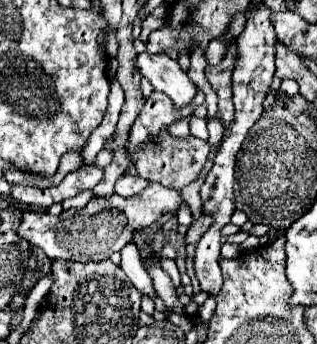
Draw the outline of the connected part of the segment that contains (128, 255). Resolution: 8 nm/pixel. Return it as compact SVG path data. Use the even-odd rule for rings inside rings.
M128 242L122 250L120 250L120 256L122 256L122 262L120 262L120 268L124 270L124 274L130 278L130 282L134 282L134 286L138 286L138 290L142 294L148 294L150 298L154 298L154 288L152 288L152 278L150 274L146 272L144 264L142 264L142 258L140 258L140 252L138 252L138 246L134 242Z

